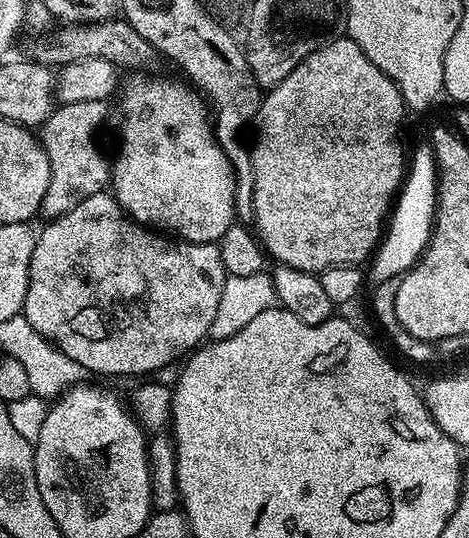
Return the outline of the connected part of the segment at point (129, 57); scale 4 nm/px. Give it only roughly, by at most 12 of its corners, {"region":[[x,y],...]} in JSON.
{"region":[[123,19],[65,24],[31,56],[49,67],[87,57],[121,70],[158,61]]}

